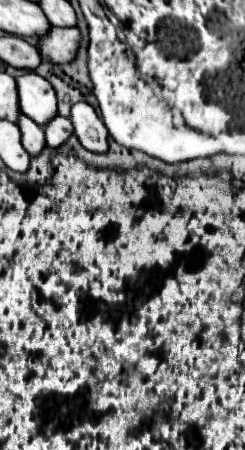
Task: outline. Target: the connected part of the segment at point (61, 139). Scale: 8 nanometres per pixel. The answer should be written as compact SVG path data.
M56 116L50 124L46 124L44 132L46 132L46 142L50 148L60 148L74 134L72 122L62 116Z

